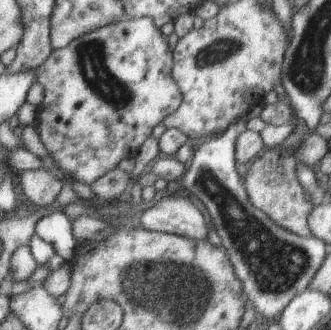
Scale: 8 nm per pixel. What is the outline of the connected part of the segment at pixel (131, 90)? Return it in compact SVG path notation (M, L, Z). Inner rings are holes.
M124 17L124 20L110 24L102 28L96 28L80 38L76 38L60 50L53 50L48 56L48 60L35 70L35 80L38 81L45 90L44 98L41 106L38 108L38 118L36 118L35 129L39 133L40 140L47 148L48 152L54 158L54 162L58 164L58 168L62 172L66 172L68 176L72 176L82 184L92 184L98 177L104 176L106 172L112 172L118 168L119 163L126 158L135 158L142 143L152 134L152 128L164 118L178 110L182 100L182 92L178 90L178 85L174 82L172 76L173 52L168 50L167 38L162 36L159 28L154 26L152 18L130 18Z

